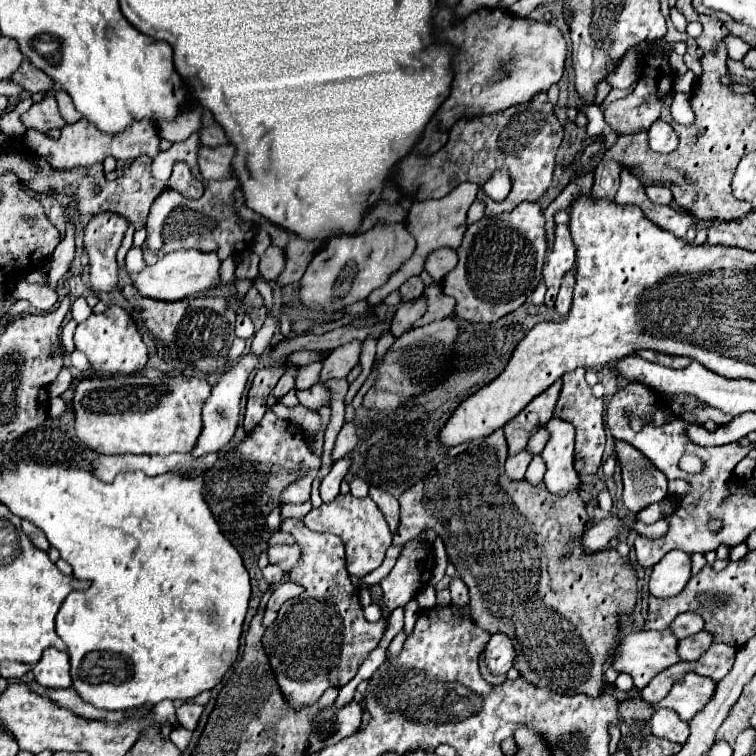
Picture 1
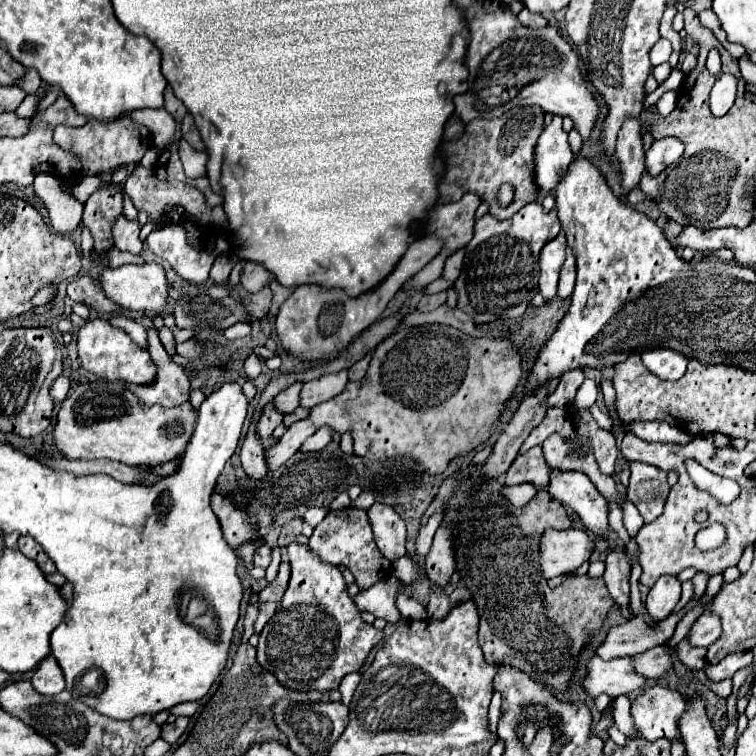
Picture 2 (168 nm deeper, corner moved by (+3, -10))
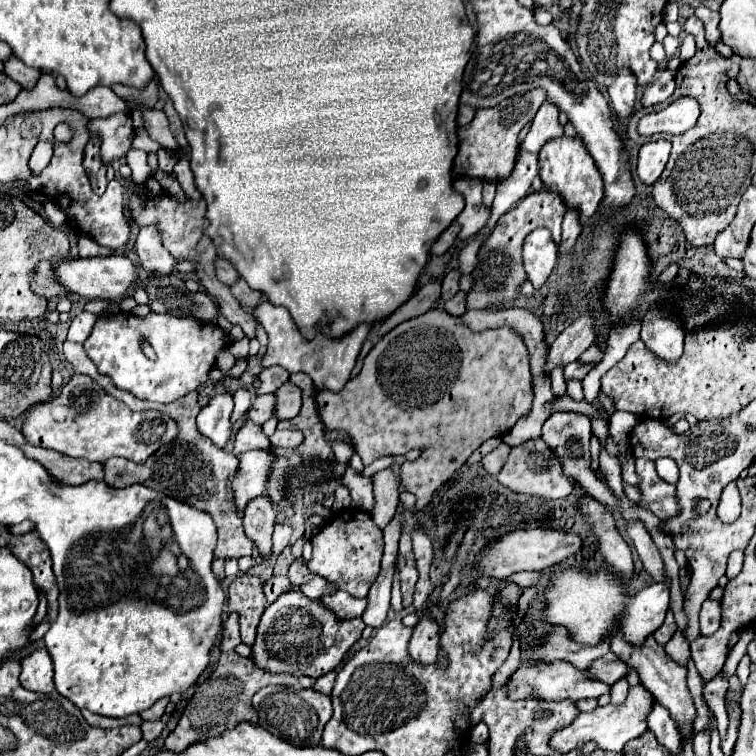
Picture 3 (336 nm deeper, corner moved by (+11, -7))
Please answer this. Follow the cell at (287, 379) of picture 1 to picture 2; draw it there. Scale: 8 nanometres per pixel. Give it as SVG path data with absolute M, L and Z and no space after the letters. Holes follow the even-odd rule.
M273 402L265 404L263 414L257 420L257 432L259 432L259 436L263 436L263 438L271 436L271 432L281 424L281 420L283 420L283 414L275 408L275 404Z

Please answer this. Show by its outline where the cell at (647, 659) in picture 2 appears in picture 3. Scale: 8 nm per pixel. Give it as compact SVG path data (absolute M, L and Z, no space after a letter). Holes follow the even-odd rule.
M611 651L605 653L603 657L595 659L589 667L587 667L587 677L593 681L601 681L607 685L613 685L617 679L621 679L623 675L629 673L629 665L621 663Z

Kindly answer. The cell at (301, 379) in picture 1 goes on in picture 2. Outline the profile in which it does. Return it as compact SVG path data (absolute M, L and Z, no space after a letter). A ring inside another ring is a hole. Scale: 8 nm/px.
M295 382L295 384L291 384L289 388L285 388L285 390L281 390L277 396L275 396L275 406L277 406L277 410L281 410L283 414L289 414L289 412L293 412L297 406L299 406L299 392L301 392L301 386L303 386L303 382Z

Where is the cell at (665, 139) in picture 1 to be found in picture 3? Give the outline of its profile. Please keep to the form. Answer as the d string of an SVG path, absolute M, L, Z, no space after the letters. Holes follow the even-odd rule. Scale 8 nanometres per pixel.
M667 139L649 141L639 149L637 175L645 185L653 185L659 179L669 159L669 151L671 151L671 143Z

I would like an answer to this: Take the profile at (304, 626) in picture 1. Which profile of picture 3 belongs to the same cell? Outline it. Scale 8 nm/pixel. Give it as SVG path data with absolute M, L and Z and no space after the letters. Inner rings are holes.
M287 591L275 603L271 603L257 627L257 639L253 645L253 661L273 673L321 677L343 661L349 647L361 639L365 623L361 619L337 623L335 615L329 613L319 601L311 601L301 591Z

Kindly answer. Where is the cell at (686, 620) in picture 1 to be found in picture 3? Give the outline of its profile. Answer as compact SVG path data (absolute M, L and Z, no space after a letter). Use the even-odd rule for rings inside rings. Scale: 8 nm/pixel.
M707 599L701 607L699 623L701 623L701 635L713 635L721 623L721 601Z

